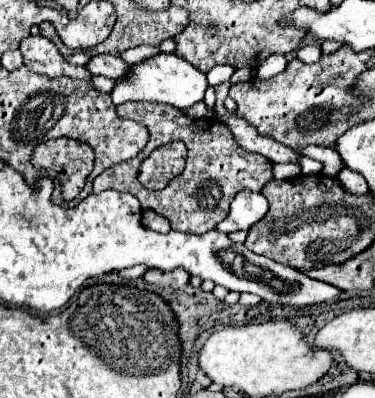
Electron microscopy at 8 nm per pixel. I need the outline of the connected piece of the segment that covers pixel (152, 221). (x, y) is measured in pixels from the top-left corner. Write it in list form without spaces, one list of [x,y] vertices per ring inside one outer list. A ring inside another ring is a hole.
[[[150,209],[142,211],[142,223],[144,223],[144,227],[148,227],[152,231],[158,231],[158,233],[168,233],[170,231],[170,221],[166,221],[164,215],[158,215]]]

